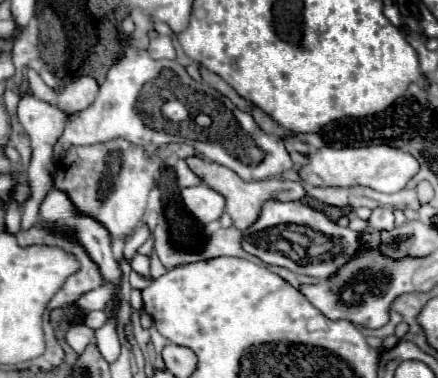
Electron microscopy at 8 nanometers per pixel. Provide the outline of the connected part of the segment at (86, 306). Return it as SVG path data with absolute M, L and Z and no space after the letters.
M104 284L104 286L100 286L98 290L92 290L92 292L84 294L84 296L80 296L74 306L76 306L82 314L88 314L88 312L92 312L92 310L104 310L106 302L110 300L110 294L112 294L112 286L110 286L110 284Z

